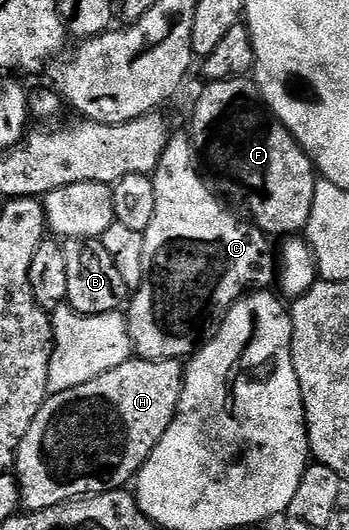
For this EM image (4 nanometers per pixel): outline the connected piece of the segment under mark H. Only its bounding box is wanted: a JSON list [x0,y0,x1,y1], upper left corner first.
[16,356,186,512]

